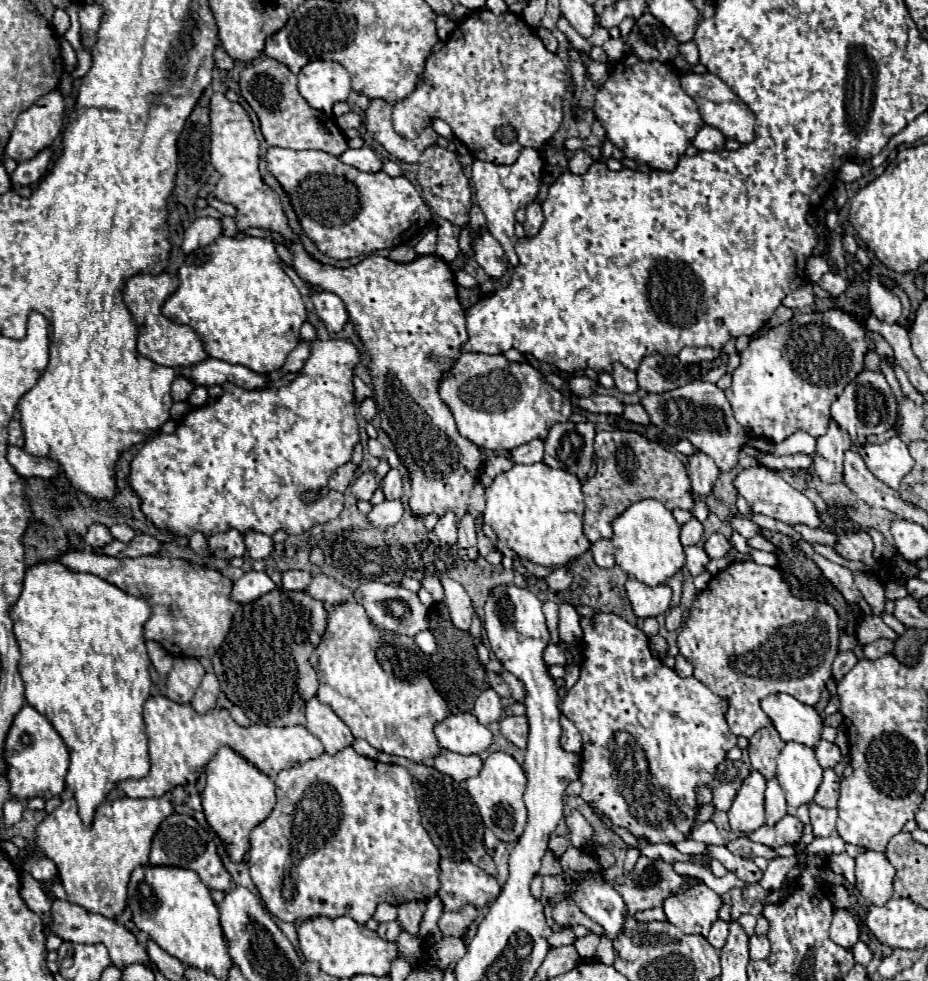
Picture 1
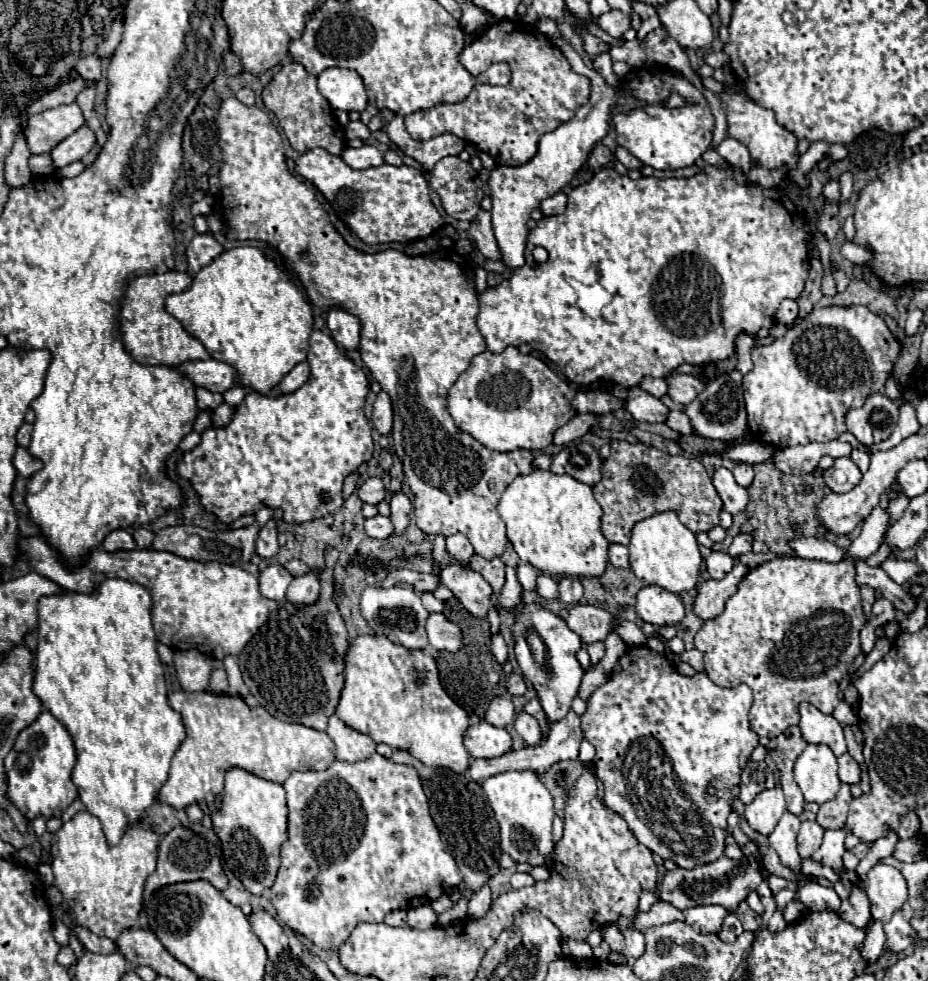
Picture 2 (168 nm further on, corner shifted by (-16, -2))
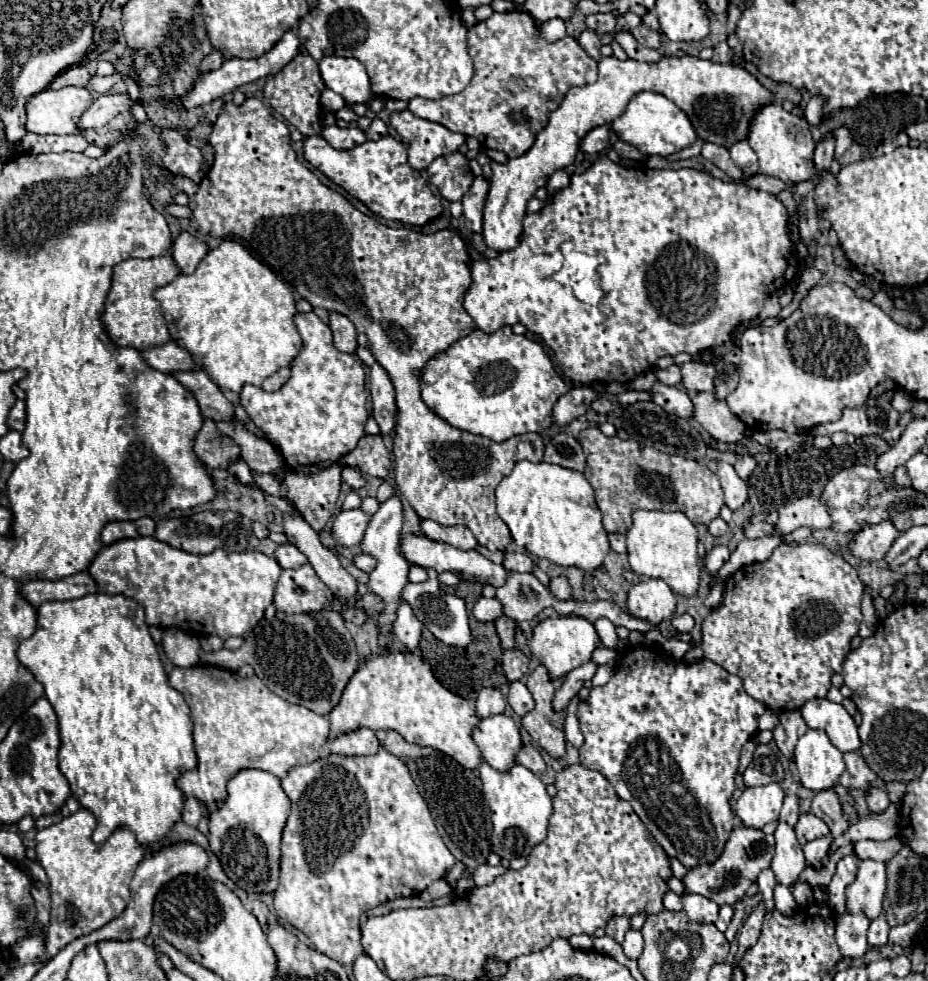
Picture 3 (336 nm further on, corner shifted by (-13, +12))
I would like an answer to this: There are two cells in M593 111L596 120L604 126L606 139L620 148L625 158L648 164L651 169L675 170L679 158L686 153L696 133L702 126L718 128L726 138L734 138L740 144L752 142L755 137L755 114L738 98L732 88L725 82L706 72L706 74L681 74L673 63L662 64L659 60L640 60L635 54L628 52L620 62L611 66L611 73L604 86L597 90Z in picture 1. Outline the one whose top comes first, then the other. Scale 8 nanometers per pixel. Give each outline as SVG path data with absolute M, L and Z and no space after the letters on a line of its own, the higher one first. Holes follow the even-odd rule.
M631 52L612 64L608 80L597 90L593 111L604 126L606 139L620 148L625 158L670 172L692 145L705 122L696 102L681 88L680 76L673 63L640 60Z
M690 71L689 73L681 74L680 83L684 93L688 93L688 96L693 98L698 105L705 125L718 128L724 137L734 138L740 144L746 144L754 140L755 114L721 78L710 74L710 72L695 74Z

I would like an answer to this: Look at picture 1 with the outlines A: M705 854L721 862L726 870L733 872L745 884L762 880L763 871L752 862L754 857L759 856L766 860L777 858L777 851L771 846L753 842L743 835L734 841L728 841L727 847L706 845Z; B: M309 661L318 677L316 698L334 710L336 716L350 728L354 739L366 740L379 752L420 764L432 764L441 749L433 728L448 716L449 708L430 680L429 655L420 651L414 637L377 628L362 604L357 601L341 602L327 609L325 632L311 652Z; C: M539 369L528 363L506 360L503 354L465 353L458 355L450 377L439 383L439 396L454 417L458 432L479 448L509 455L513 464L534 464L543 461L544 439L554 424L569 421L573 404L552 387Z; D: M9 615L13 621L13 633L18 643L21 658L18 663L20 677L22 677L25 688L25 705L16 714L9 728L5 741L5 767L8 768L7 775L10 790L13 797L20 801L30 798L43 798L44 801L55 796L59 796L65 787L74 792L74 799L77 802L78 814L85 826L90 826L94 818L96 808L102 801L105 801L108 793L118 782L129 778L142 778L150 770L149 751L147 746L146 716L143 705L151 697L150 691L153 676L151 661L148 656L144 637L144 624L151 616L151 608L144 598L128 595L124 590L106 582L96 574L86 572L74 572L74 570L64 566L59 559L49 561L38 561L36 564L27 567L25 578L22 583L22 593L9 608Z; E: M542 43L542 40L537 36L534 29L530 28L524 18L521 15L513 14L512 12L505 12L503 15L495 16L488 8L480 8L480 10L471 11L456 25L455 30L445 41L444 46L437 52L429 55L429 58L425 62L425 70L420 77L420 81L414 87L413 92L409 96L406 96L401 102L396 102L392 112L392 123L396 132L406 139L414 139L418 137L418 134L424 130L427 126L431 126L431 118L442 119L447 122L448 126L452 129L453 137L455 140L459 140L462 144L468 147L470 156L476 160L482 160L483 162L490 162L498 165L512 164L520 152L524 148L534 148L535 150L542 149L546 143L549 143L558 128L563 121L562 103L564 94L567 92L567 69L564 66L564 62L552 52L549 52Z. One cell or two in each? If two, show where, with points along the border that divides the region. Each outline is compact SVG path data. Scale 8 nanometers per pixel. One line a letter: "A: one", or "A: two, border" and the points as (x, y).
A: two, border (727, 846), (734, 854), (751, 859)
B: one
C: two, border (542, 441), (534, 438), (514, 447), (507, 453)
D: two, border (25, 703), (27, 702), (48, 720), (67, 748), (69, 765), (64, 780), (65, 786)
E: one

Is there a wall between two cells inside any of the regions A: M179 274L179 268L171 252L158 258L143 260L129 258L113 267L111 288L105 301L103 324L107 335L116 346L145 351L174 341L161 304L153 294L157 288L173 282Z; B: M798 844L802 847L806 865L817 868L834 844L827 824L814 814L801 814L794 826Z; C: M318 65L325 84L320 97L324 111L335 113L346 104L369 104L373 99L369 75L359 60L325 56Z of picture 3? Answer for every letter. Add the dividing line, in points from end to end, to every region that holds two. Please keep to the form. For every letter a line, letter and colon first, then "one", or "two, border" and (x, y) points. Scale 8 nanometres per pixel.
A: one
B: two, border (829, 833), (806, 841), (801, 846)
C: two, border (325, 87), (329, 87), (338, 93), (346, 103)

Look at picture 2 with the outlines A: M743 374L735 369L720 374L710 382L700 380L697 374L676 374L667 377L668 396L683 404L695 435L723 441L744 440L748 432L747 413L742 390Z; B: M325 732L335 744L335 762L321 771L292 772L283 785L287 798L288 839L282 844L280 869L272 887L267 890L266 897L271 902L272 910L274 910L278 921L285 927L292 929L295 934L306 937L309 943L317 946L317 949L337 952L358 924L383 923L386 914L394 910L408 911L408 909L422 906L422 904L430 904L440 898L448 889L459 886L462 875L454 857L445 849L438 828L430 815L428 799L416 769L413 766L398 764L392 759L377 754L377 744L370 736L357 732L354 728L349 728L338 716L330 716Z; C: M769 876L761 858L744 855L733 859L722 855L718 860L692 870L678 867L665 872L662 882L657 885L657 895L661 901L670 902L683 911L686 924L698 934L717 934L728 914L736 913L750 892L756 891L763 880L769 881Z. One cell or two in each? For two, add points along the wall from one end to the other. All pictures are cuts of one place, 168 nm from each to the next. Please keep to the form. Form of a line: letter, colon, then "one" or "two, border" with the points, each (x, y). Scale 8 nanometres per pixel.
A: two, border (706, 382), (704, 389), (685, 407)
B: two, border (375, 753), (367, 758), (352, 762), (336, 760)
C: two, border (682, 910), (693, 905), (719, 904), (729, 912)

